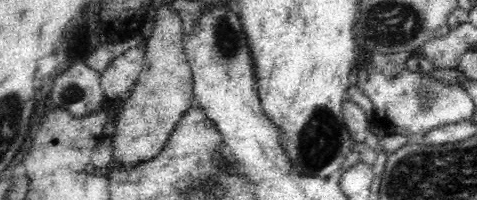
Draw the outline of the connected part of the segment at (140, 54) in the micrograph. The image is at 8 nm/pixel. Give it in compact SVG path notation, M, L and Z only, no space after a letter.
M140 47L128 49L108 63L102 71L102 89L108 99L120 99L130 93L144 67L146 53Z

